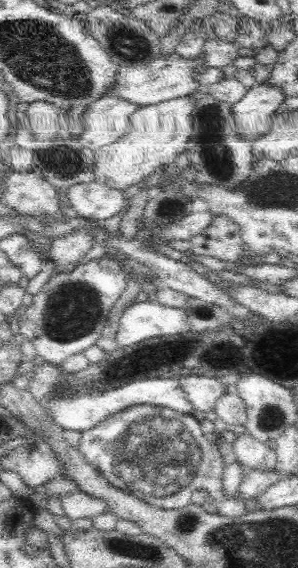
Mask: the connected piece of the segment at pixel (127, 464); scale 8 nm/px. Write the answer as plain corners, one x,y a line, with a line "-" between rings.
134,405
106,417
92,429
82,432
79,440
79,452
84,456
86,463
90,464
104,479
128,495
141,499
158,509
179,510
191,504
190,498
194,491
206,491
207,497
214,500
218,514
234,518
246,515
246,503
240,492
231,496
224,494
223,459
218,446
212,441
223,444
225,441
217,433
212,421
203,419
199,421
190,414
183,414
168,407
155,407
154,405

